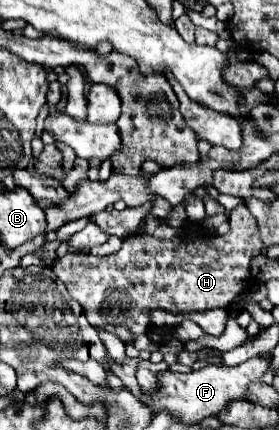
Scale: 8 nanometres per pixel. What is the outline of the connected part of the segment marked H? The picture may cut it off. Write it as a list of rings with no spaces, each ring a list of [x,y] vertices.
[[[245,204],[233,208],[229,216],[231,232],[227,232],[225,236],[207,230],[203,230],[202,233],[201,226],[183,234],[179,242],[157,240],[149,234],[135,234],[123,238],[121,250],[111,256],[91,260],[89,256],[67,254],[63,258],[57,258],[51,270],[57,274],[59,280],[63,280],[71,298],[75,298],[83,306],[85,316],[93,328],[103,328],[107,332],[117,334],[123,342],[129,342],[135,336],[145,334],[149,330],[149,312],[153,308],[161,308],[171,314],[191,314],[205,312],[211,308],[229,308],[229,304],[239,294],[243,294],[255,284],[251,276],[251,260],[263,250],[259,230],[255,228],[255,218],[249,214]]]

